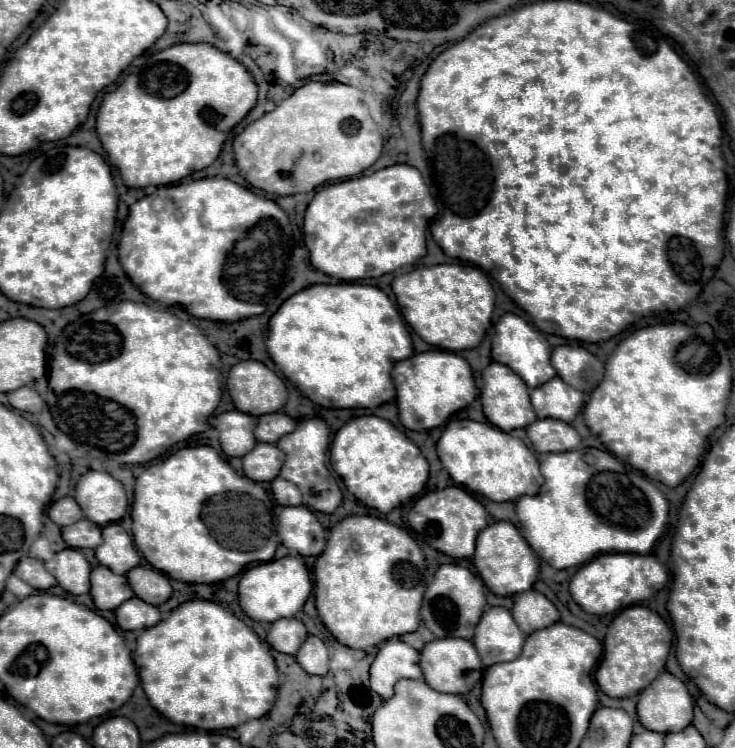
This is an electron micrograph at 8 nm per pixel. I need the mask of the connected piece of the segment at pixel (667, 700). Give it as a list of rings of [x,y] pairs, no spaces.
[[[663,672],[639,694],[637,716],[647,730],[679,732],[691,724],[693,698],[679,678]]]

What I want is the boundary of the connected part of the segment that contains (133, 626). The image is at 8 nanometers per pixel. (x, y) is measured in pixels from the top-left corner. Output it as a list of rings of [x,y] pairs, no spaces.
[[[133,596],[115,610],[115,620],[121,630],[145,630],[155,626],[161,620],[161,614],[155,606]]]

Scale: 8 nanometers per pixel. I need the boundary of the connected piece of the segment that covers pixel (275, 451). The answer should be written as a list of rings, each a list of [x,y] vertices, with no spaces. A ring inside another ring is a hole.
[[[259,442],[241,460],[242,470],[247,478],[251,478],[255,482],[271,482],[273,478],[277,478],[285,456],[277,446]]]

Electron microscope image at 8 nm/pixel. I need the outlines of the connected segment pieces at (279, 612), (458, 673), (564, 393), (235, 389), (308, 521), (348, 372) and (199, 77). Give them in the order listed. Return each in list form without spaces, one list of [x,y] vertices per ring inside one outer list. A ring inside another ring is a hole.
[[[285,556],[281,560],[271,560],[267,564],[251,566],[243,572],[239,580],[239,604],[243,612],[255,622],[275,622],[279,618],[297,616],[305,600],[311,594],[311,578],[299,556]]]
[[[431,640],[421,650],[419,666],[423,670],[425,682],[437,692],[467,694],[483,678],[483,664],[471,640]]]
[[[559,376],[547,384],[531,390],[531,404],[537,418],[555,418],[563,422],[573,422],[583,406],[583,392],[571,388]]]
[[[257,360],[235,364],[227,376],[227,388],[237,410],[251,416],[279,412],[287,402],[283,380]]]
[[[287,506],[279,510],[277,534],[281,544],[301,556],[319,556],[325,548],[327,532],[305,506]]]
[[[315,284],[287,298],[269,320],[267,352],[311,402],[325,408],[377,408],[395,398],[391,368],[413,354],[399,310],[375,286]]]
[[[205,42],[175,44],[149,56],[141,68],[131,72],[113,92],[103,96],[95,130],[109,162],[119,168],[119,174],[127,186],[165,186],[189,176],[195,170],[211,166],[217,160],[229,130],[247,116],[255,102],[257,84],[241,62]]]

